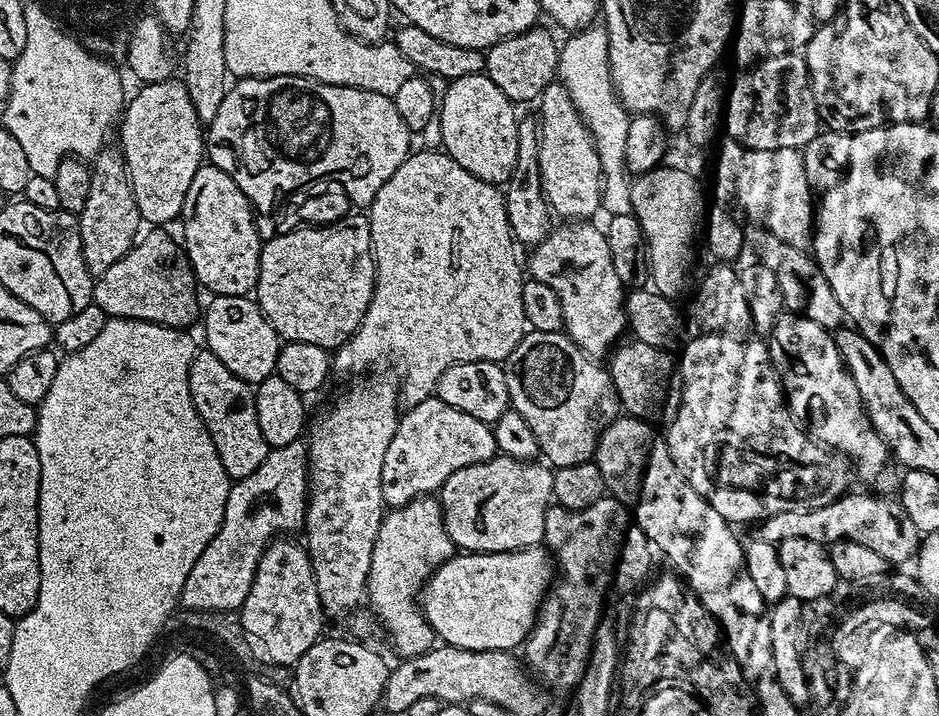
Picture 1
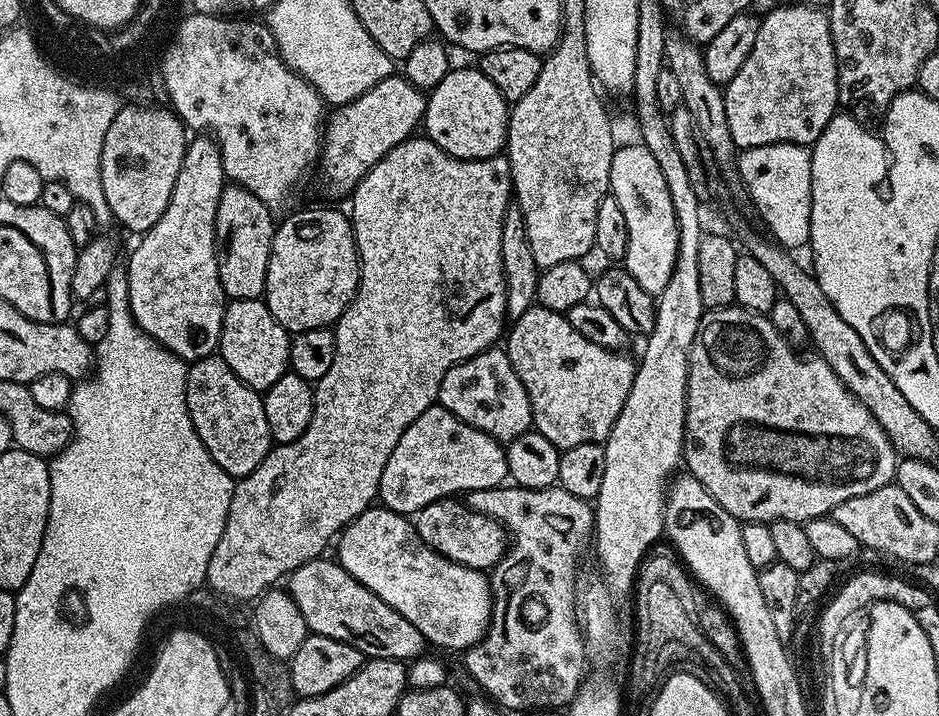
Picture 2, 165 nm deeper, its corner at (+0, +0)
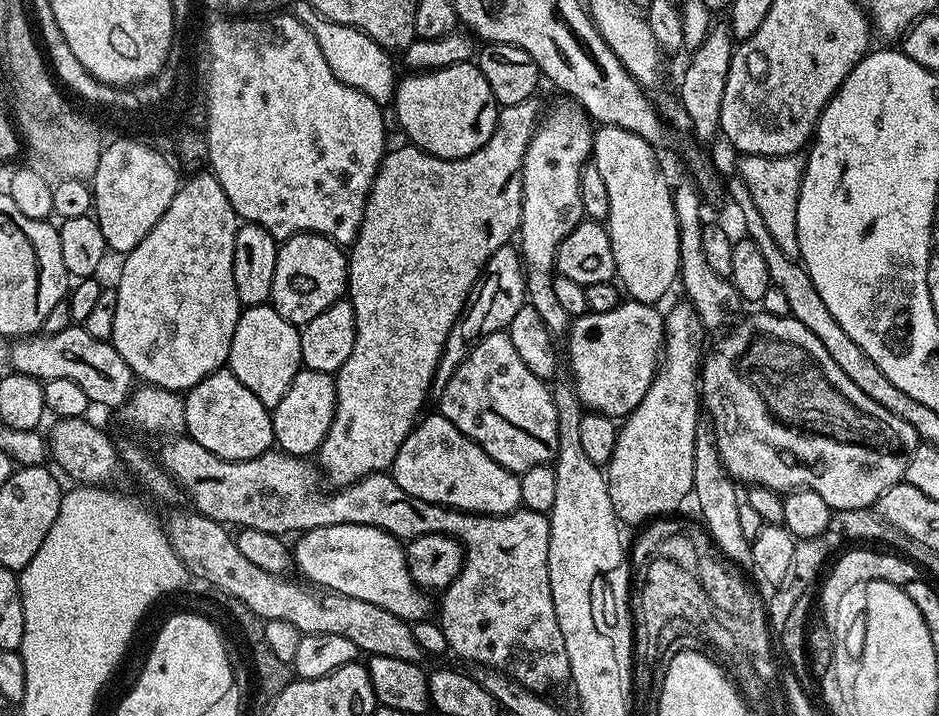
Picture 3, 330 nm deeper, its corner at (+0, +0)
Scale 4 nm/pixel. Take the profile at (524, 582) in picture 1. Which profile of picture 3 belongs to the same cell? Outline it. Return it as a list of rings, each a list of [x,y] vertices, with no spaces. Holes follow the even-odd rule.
[[[335,524],[313,528],[294,544],[294,564],[313,580],[313,585],[334,590],[337,596],[353,596],[362,602],[377,604],[400,620],[423,621],[429,614],[428,596],[421,585],[410,578],[405,549],[401,541],[374,526]]]

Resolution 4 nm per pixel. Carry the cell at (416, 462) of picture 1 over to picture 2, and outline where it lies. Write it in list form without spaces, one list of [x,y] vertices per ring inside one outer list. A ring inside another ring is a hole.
[[[439,406],[427,408],[398,438],[398,446],[394,446],[394,454],[390,454],[386,470],[382,470],[379,503],[411,517],[435,500],[501,487],[509,479],[505,449],[501,441],[462,422],[450,410]]]

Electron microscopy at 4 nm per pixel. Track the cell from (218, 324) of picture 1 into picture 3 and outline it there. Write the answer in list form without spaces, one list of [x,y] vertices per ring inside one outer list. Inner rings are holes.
[[[271,303],[254,304],[241,311],[238,326],[234,326],[234,342],[230,342],[227,367],[238,378],[238,382],[242,382],[246,390],[258,394],[258,398],[270,410],[278,406],[278,402],[282,402],[282,394],[290,390],[290,382],[294,382],[294,378],[301,370],[301,358],[300,328],[291,324],[286,318],[282,318],[282,314],[278,314]]]

